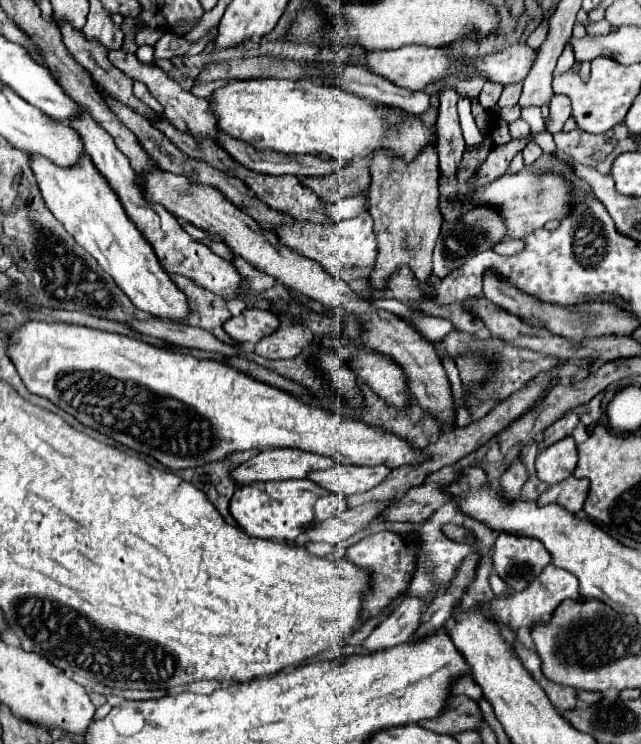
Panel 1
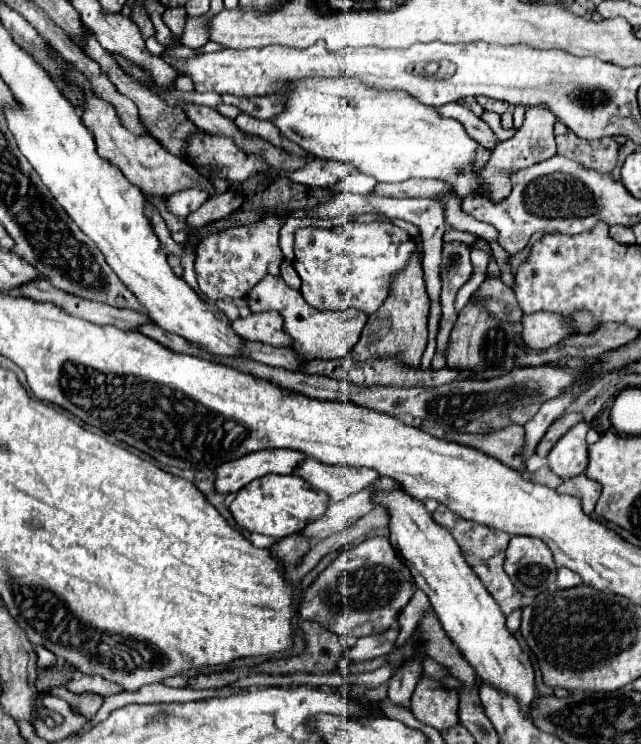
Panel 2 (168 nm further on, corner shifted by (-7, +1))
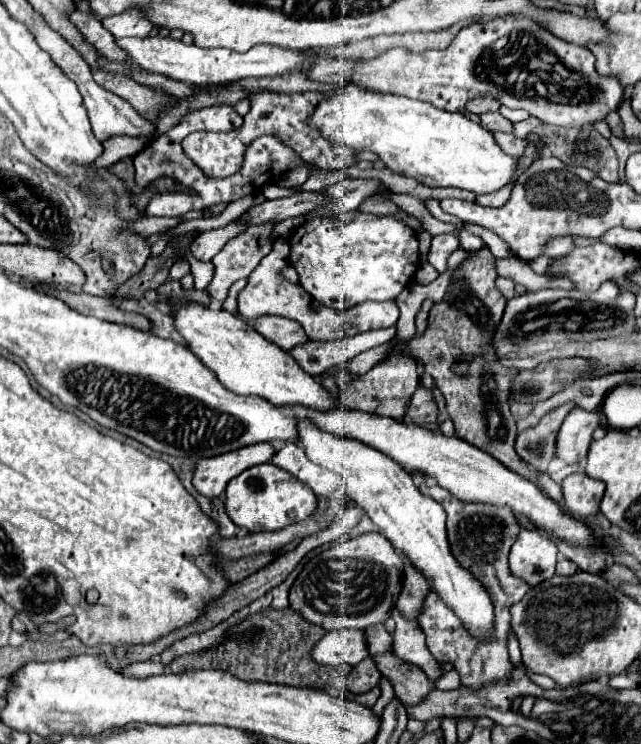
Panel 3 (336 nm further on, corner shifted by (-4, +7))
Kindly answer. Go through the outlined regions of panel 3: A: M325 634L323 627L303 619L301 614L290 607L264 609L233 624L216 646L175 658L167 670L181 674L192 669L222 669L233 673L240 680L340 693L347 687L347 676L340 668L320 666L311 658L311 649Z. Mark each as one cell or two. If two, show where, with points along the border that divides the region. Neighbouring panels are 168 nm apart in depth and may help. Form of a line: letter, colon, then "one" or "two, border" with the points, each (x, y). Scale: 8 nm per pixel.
A: one

